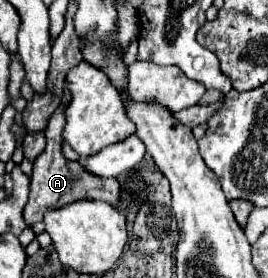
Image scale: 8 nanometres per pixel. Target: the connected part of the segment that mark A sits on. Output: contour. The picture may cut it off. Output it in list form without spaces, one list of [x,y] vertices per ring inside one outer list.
[[[65,91],[63,105],[51,115],[51,119],[47,123],[47,129],[45,129],[45,139],[47,139],[45,151],[33,163],[29,201],[27,201],[25,209],[23,209],[23,219],[25,219],[27,225],[35,225],[35,223],[43,221],[45,211],[59,209],[59,207],[69,205],[69,203],[79,201],[79,199],[101,199],[101,201],[111,203],[111,205],[117,205],[117,201],[119,201],[119,183],[117,183],[117,179],[113,179],[113,177],[109,177],[109,179],[95,177],[95,175],[83,171],[83,167],[77,161],[67,161],[63,157],[63,153],[61,153],[61,145],[63,145],[61,131],[63,131],[63,125],[65,125],[63,111],[65,111],[67,99],[69,99],[69,95]]]

